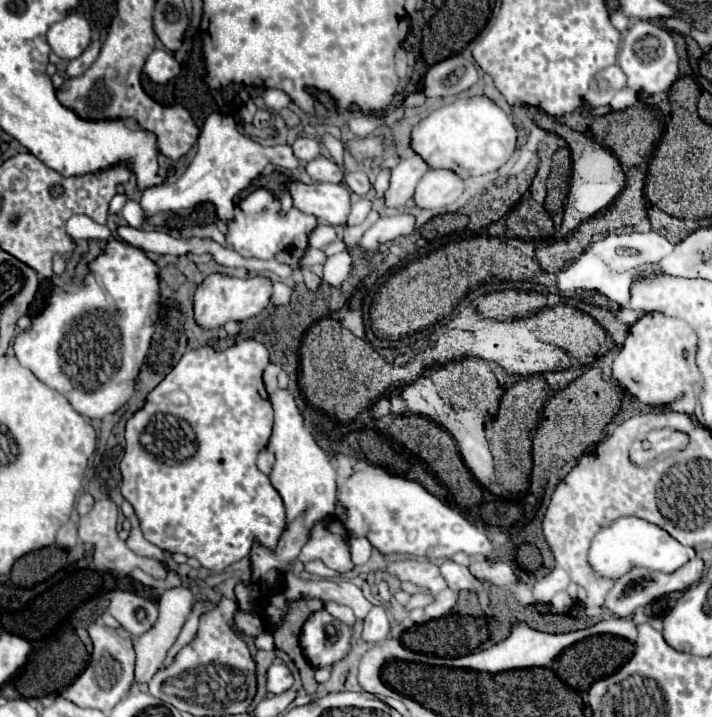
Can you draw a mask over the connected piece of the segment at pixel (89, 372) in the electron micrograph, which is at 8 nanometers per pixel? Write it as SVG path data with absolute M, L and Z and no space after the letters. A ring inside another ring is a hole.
M110 240L104 254L100 254L90 264L90 274L84 288L76 294L54 290L48 308L34 318L32 328L18 334L14 342L16 358L26 366L38 380L46 386L58 390L66 396L72 408L90 420L100 420L114 414L134 392L134 380L144 364L148 346L152 342L152 326L156 322L158 310L158 266L144 256L140 248L134 248L126 242Z

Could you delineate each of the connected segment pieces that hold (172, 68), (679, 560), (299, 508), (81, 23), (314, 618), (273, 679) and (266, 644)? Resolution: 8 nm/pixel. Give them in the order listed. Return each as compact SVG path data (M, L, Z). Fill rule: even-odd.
M154 50L148 60L146 60L146 66L144 66L144 72L146 76L152 80L152 82L158 82L158 84L164 84L172 78L176 78L180 74L180 64L176 62L176 58L172 56L172 52L166 52L166 50Z
M622 516L614 520L612 524L600 528L600 532L594 536L590 552L588 552L588 564L594 574L602 578L618 580L624 574L628 574L632 568L648 568L648 570L670 574L670 572L676 572L694 556L696 554L692 548L682 546L660 526L636 516Z
M278 388L270 394L270 402L274 408L274 430L268 442L268 450L272 450L272 454L276 456L276 462L270 472L270 482L284 500L288 526L274 552L264 550L264 546L252 548L252 578L248 584L236 586L236 596L240 600L242 610L254 610L254 600L262 594L268 594L268 590L272 590L272 586L280 582L280 568L288 568L290 562L298 558L300 548L304 546L304 542L308 542L310 528L320 518L332 516L336 504L336 470L326 452L314 442L313 435L304 426L304 418L298 412L294 398L286 390Z
M70 12L64 20L56 22L48 30L48 44L52 52L64 60L78 58L90 46L90 42L92 42L90 24L76 12Z
M326 610L314 612L302 626L300 648L314 668L332 666L342 660L350 650L350 628L334 620ZM326 626L334 626L338 638L326 634Z
M272 664L266 672L266 688L272 694L282 694L292 686L294 678L286 664Z
M264 631L260 635L256 636L254 644L256 644L258 650L274 651L275 649L273 635L268 631Z

